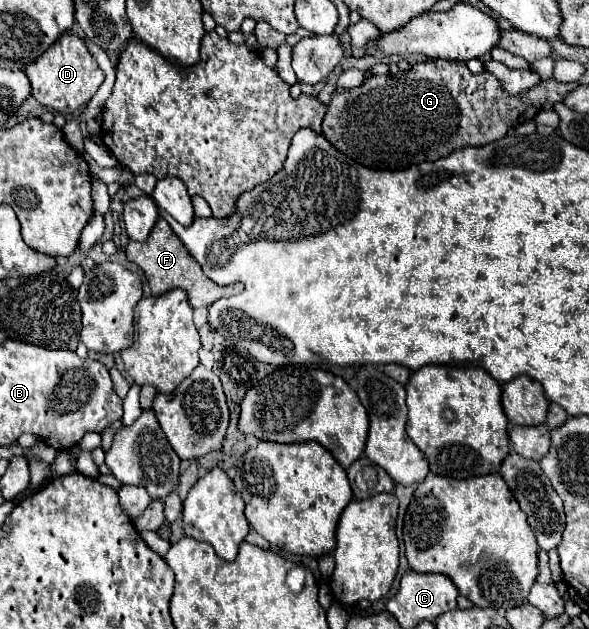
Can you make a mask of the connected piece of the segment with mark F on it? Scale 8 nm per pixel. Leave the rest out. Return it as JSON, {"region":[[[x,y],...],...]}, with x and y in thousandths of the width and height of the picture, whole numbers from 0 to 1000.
{"region":[[[270,347],[253,372],[253,378],[246,385],[229,385],[229,382],[219,382],[219,388],[212,391],[212,404],[219,410],[219,417],[233,420],[250,448],[253,448],[253,458],[256,464],[267,471],[267,467],[280,467],[284,461],[290,458],[307,458],[317,464],[321,471],[321,483],[324,490],[338,490],[338,486],[355,486],[358,480],[372,477],[372,474],[382,474],[382,471],[396,471],[396,467],[406,467],[413,461],[413,455],[406,452],[392,452],[392,455],[368,455],[368,452],[358,452],[358,445],[345,436],[341,423],[321,407],[317,394],[307,388],[307,382],[294,372],[290,359]]]}

